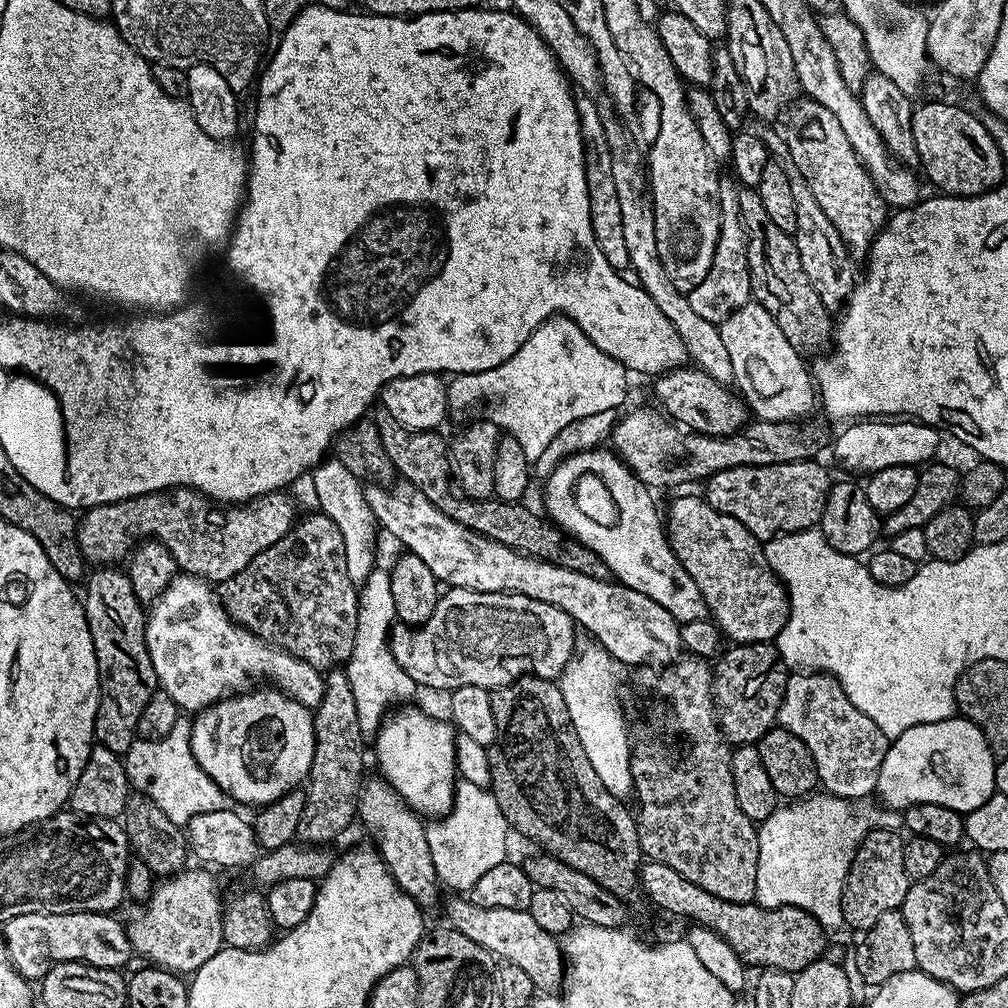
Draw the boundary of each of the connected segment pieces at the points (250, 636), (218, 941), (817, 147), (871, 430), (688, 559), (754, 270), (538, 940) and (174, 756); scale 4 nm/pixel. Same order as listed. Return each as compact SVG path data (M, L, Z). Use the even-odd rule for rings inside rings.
M177 574L170 586L147 609L144 622L144 637L150 654L150 662L154 662L154 674L157 685L170 694L172 701L188 714L195 714L216 704L233 694L251 689L257 682L267 681L279 691L285 692L293 700L302 702L308 709L314 710L322 702L324 693L324 676L321 669L297 660L289 652L264 643L260 637L245 628L239 627L228 616L228 611L220 603L213 585L198 576Z
M203 867L177 872L176 875L161 879L152 889L152 896L139 905L140 912L126 920L128 940L132 944L133 953L137 957L145 956L149 965L165 968L167 972L191 974L197 972L222 947L222 896L216 880Z
M800 98L788 105L782 113L782 133L787 146L790 148L791 157L795 165L801 170L806 185L818 200L818 205L837 228L845 247L853 257L863 257L872 246L872 239L880 233L884 227L890 212L880 197L876 184L870 178L870 174L862 166L858 154L854 154L854 146L850 146L846 139L846 133L842 131L841 123L825 106L809 98Z
M860 418L844 427L848 426L837 436L835 433L830 444L833 458L848 474L871 474L886 470L886 466L920 466L931 461L940 448L941 433L933 425L921 424L915 418Z
M703 495L678 497L669 506L668 516L666 512L666 531L678 562L682 562L686 574L694 578L694 586L702 590L709 617L723 635L738 644L767 644L775 641L776 635L788 621L788 589L769 566L760 539L750 534L750 530L746 530L738 518L730 518L730 514L714 510L714 506L710 506Z
M741 187L737 202L740 207L740 221L744 225L748 242L751 299L761 304L770 314L770 318L778 322L778 330L786 334L786 342L790 342L790 346L804 354L816 351L819 353L827 349L834 340L834 324L833 321L828 321L830 311L814 292L805 271L802 270L793 233L782 231L768 217L766 209L762 206L762 198L755 187Z
M460 894L451 898L453 900L444 908L448 915L447 923L451 927L466 934L466 938L471 938L473 942L478 942L478 946L491 952L493 957L499 958L503 963L519 966L529 976L533 989L556 990L561 987L566 971L561 941L546 934L546 930L542 930L542 926L538 926L538 922L534 922L527 911L494 910L478 906L472 899Z
M181 718L174 722L170 734L157 740L142 740L137 738L130 750L123 753L124 769L128 775L128 783L137 793L148 796L159 809L174 822L186 826L190 818L198 814L210 814L214 810L229 807L230 801L226 793L211 780L198 766L190 746L192 720Z

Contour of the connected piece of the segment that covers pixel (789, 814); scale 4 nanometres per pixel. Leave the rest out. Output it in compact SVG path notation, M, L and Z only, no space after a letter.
M831 794L816 795L785 803L785 808L777 807L770 818L759 821L755 903L762 908L801 908L825 930L843 929L844 879L858 846L876 828L899 829L902 816L868 798L853 802Z

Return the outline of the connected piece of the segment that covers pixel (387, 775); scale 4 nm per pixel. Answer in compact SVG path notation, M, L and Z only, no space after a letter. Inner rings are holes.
M404 706L393 711L380 725L374 736L376 764L382 779L413 812L424 818L439 818L451 810L456 797L458 733L447 719L431 720L426 713L412 707Z

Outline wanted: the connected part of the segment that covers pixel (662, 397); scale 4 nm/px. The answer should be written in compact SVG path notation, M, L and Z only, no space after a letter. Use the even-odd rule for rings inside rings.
M695 366L671 368L655 377L656 400L677 425L703 436L729 436L750 420L750 409L729 385L720 384Z

